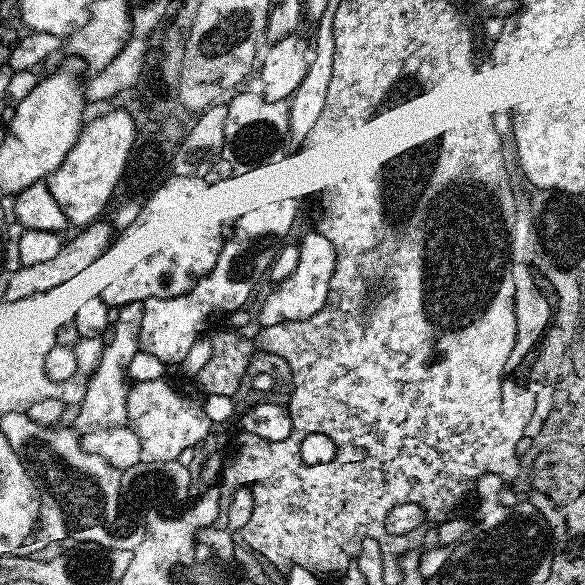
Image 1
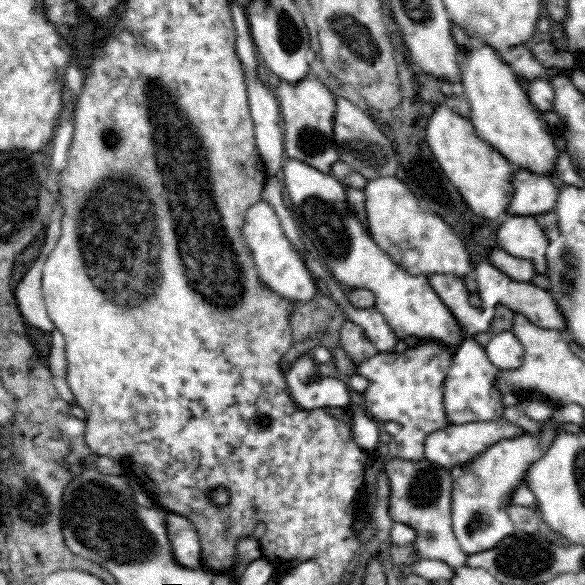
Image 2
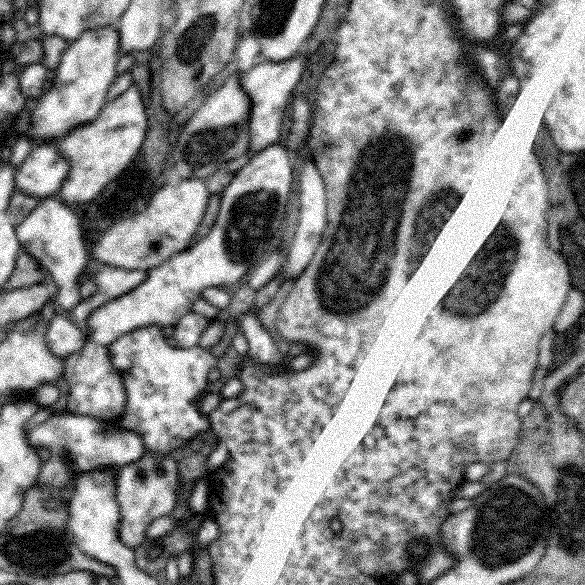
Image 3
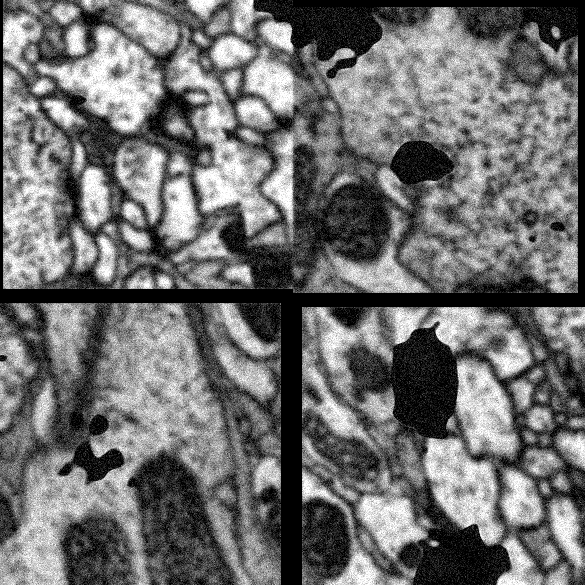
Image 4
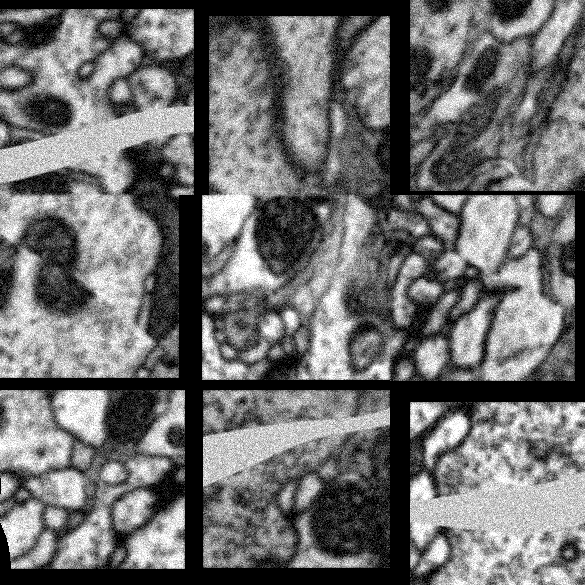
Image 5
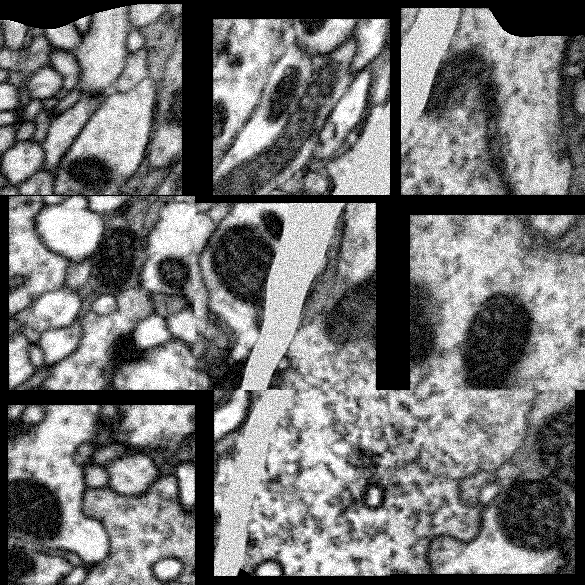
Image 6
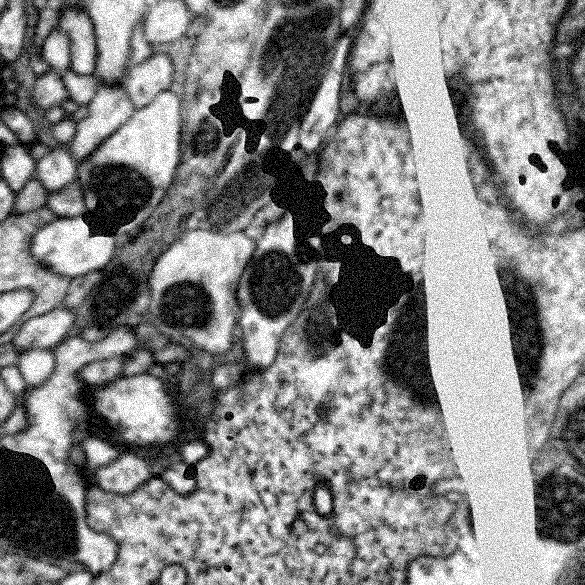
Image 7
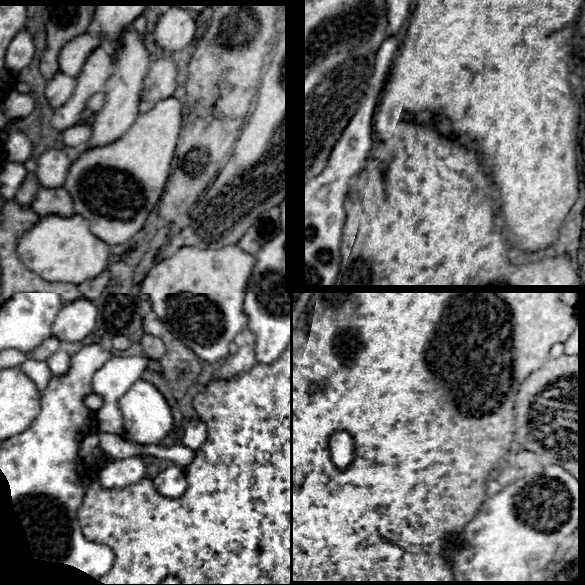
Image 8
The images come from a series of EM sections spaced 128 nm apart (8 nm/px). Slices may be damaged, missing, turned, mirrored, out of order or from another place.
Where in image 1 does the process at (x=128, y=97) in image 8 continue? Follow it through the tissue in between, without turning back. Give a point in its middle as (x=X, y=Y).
(x=36, y=210)

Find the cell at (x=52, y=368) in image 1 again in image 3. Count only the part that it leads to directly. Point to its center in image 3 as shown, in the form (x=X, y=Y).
(x=64, y=338)

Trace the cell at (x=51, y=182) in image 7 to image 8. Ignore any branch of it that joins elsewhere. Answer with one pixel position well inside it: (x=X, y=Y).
(x=54, y=165)

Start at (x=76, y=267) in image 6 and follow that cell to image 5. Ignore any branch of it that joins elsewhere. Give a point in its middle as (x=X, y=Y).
(x=82, y=456)

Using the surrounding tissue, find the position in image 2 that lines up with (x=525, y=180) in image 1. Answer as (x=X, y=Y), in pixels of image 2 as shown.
(x=58, y=147)

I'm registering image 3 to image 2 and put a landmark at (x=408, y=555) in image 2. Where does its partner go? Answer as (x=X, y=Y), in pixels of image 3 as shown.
(x=163, y=548)

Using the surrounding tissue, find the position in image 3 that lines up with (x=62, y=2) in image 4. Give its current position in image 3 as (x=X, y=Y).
(x=207, y=299)

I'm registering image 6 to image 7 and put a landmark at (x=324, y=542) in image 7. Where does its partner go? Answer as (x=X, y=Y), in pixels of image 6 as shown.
(x=375, y=525)

